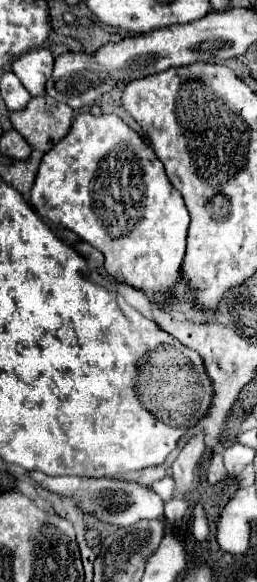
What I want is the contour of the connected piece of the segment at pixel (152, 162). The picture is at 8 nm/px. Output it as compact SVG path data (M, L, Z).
M79 113L75 117L69 133L59 145L43 155L31 189L31 205L39 217L65 225L79 239L99 249L105 257L105 271L119 283L145 293L145 297L159 307L177 297L171 291L181 279L189 213L181 195L169 183L163 163L155 157L151 145L147 145L117 115L95 117L91 113Z

